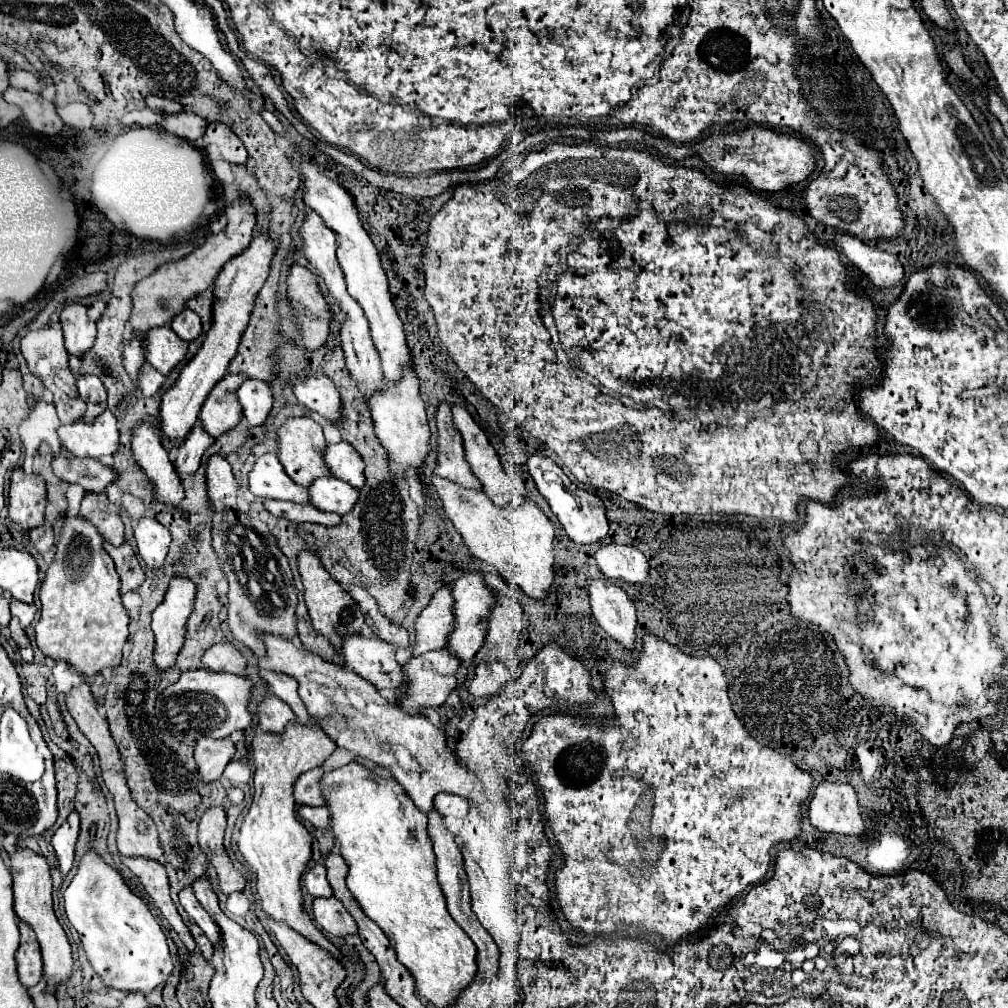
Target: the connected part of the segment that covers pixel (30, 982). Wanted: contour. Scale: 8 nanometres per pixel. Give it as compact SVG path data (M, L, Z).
M20 923L20 949L16 953L18 975L24 987L34 987L42 979L42 955L36 935L28 923Z

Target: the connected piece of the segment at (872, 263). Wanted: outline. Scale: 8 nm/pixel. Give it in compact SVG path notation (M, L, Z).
M832 235L832 245L842 255L846 255L862 273L866 273L878 287L892 287L904 277L904 267L894 255L870 247L852 235Z

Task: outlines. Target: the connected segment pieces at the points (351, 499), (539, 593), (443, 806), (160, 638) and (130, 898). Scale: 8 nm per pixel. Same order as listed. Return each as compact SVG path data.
M334 477L316 479L310 487L310 503L320 511L332 511L338 515L348 515L358 501L358 491Z
M432 477L432 485L444 503L448 519L460 531L472 555L498 569L506 581L518 585L528 597L544 599L548 595L554 581L554 525L530 499L524 499L522 505L510 511L496 507L484 491L462 489L448 479Z
M438 793L434 797L434 809L444 817L446 815L464 817L468 813L468 799L454 793Z
M174 577L168 585L164 601L154 609L152 631L156 635L156 649L154 649L156 669L170 669L176 663L176 655L182 649L184 635L186 635L186 621L194 611L194 597L196 597L196 583L188 577Z
M90 849L80 859L78 873L64 891L64 905L72 927L80 935L86 959L104 985L146 995L156 985L166 983L172 973L172 959L158 917L130 891L120 871L110 867L96 851Z

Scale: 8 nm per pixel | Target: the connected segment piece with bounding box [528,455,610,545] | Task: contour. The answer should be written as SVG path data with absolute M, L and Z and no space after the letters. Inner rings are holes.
M532 455L528 459L528 471L536 483L536 489L538 493L548 501L552 513L558 517L558 521L562 523L566 535L574 541L574 543L580 543L580 545L590 545L590 543L598 543L602 541L606 535L608 535L608 519L606 519L606 509L604 509L604 503L600 497L596 497L594 493L588 493L584 489L574 489L574 491L566 491L562 485L556 485L556 483L546 483L544 481L544 471L556 471L558 475L560 473L560 467L548 459L548 457L538 457L538 455Z

